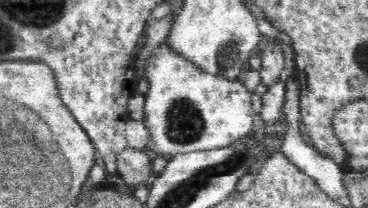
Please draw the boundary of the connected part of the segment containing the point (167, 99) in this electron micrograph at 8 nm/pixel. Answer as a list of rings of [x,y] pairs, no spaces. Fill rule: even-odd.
[[[162,43],[156,50],[152,51],[151,59],[149,59],[149,65],[147,65],[147,71],[145,71],[145,78],[147,83],[147,91],[144,102],[144,125],[147,132],[150,134],[153,148],[157,153],[160,153],[163,157],[172,157],[179,153],[191,153],[191,152],[207,152],[215,148],[224,148],[229,145],[233,145],[243,137],[248,136],[252,132],[253,123],[255,123],[255,111],[251,108],[251,95],[244,84],[238,83],[238,80],[231,81],[230,78],[219,74],[206,73],[200,69],[195,62],[190,59],[182,57],[181,54],[175,53],[174,49],[171,49],[167,43]]]

